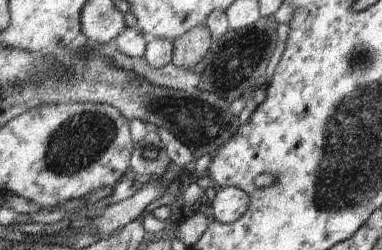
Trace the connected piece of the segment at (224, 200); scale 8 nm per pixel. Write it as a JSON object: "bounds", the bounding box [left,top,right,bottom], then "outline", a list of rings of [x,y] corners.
{"bounds":[210,186,250,224],"outline":[[[226,186],[216,193],[210,210],[218,222],[232,224],[244,216],[250,203],[246,191],[235,186]]]}

